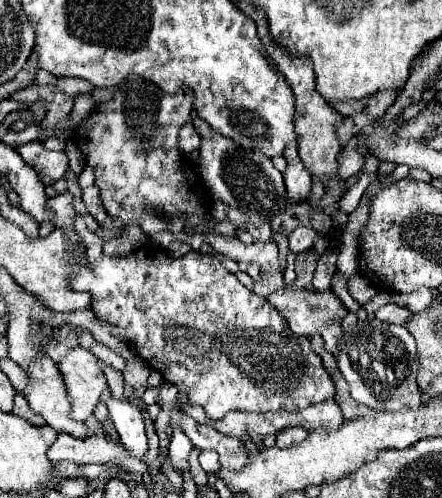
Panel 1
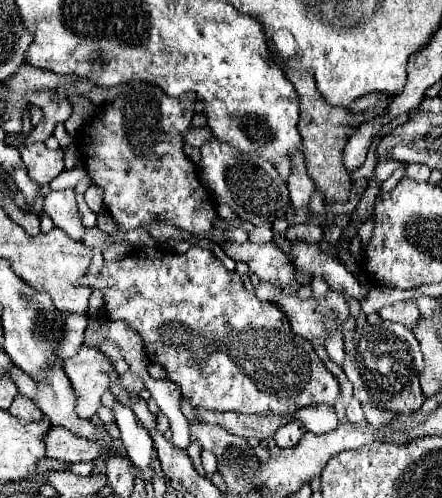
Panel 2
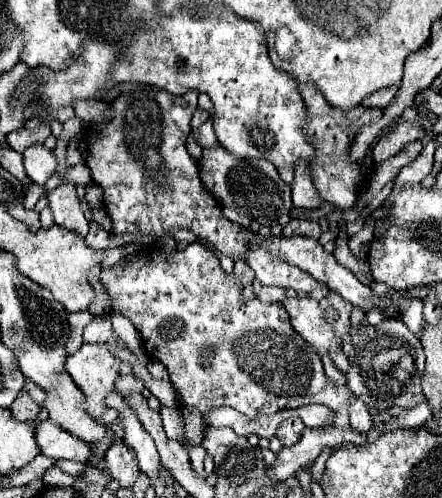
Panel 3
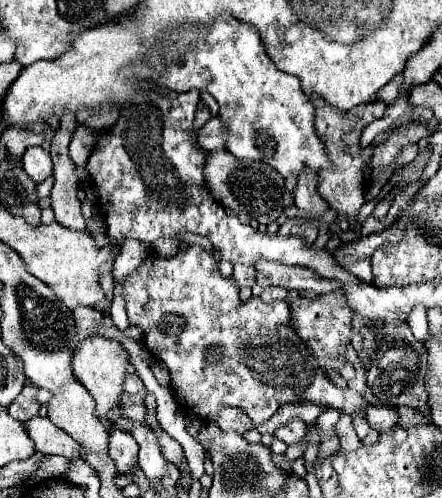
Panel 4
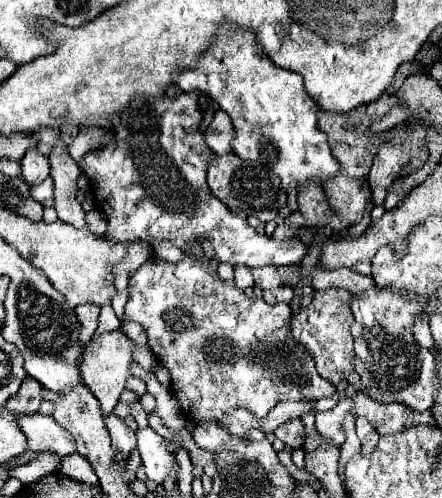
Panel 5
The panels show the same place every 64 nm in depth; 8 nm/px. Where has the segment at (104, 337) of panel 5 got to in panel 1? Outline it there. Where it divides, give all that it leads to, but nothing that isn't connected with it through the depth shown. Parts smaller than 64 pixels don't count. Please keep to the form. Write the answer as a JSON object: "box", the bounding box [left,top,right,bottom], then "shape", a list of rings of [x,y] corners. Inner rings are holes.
{"box":[58,346,106,422],"shape":[[[76,346],[58,364],[70,398],[70,418],[86,422],[106,386],[100,360],[86,348]]]}

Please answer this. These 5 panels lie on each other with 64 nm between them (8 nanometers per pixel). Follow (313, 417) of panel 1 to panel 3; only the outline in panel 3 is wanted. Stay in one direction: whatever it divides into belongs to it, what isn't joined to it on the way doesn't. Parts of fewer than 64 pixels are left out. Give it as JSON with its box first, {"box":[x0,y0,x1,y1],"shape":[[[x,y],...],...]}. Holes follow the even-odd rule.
{"box":[294,404,334,430],"shape":[[[312,404],[312,406],[304,406],[300,410],[294,410],[294,416],[300,416],[302,422],[304,422],[304,426],[314,428],[314,430],[324,428],[326,424],[330,424],[334,420],[332,410],[320,406],[320,404]]]}

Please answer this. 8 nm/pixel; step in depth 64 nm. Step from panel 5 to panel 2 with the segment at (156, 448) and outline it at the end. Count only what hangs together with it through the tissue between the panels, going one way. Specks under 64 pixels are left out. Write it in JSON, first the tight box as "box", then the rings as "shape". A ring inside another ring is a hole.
{"box":[112,402,154,474],"shape":[[[116,402],[112,410],[114,410],[114,418],[120,430],[120,440],[128,452],[128,458],[140,472],[148,474],[152,470],[150,460],[154,454],[154,446],[152,446],[152,438],[148,436],[148,430],[134,416],[134,410],[130,406]]]}

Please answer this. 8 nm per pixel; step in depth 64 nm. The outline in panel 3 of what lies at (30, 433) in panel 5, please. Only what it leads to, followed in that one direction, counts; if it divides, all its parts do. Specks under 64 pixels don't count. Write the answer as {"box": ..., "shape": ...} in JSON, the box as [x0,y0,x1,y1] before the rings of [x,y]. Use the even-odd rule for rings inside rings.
{"box":[36,422,94,462],"shape":[[[42,422],[36,428],[36,442],[44,456],[54,460],[74,460],[74,462],[88,462],[94,454],[92,444],[76,438],[74,434],[58,428],[56,424]]]}

